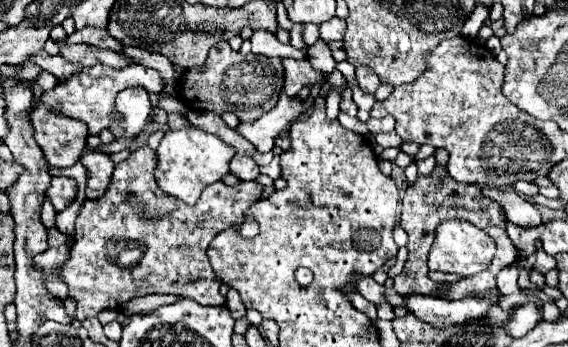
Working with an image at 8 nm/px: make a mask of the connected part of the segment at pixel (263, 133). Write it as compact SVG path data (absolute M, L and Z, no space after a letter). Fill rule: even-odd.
M281 92L279 102L273 110L265 112L253 124L239 124L235 130L241 136L245 136L259 152L269 152L273 150L275 136L279 136L303 112L305 112L305 102L299 96L285 96L285 92Z

